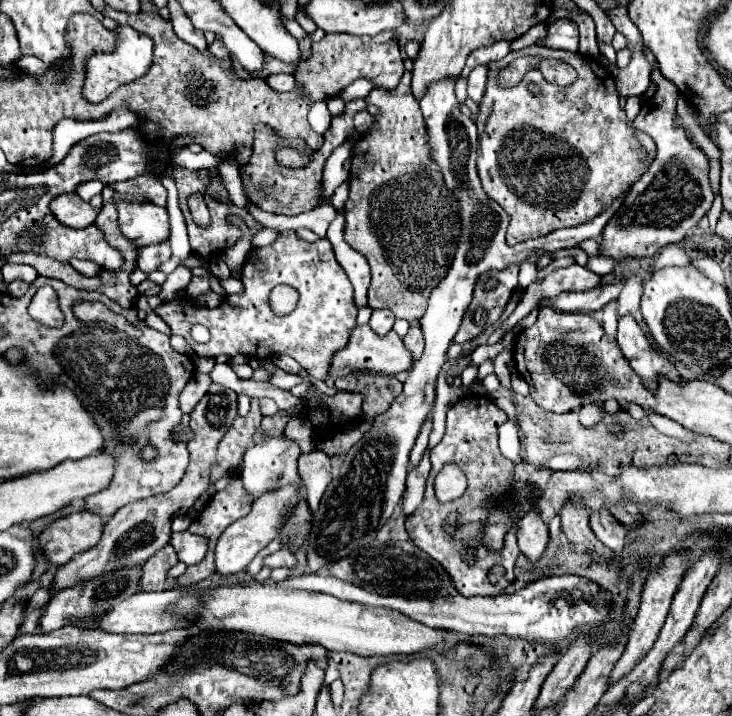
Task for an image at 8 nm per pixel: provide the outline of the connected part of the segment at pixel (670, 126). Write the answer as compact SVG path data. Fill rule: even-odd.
M653 72L651 80L657 84L657 94L641 102L641 112L633 124L655 140L657 156L649 172L633 184L621 208L603 230L601 254L613 258L655 256L663 246L683 240L687 230L697 226L713 204L713 192L709 186L709 158L687 138L685 130L677 126L677 86L659 72Z

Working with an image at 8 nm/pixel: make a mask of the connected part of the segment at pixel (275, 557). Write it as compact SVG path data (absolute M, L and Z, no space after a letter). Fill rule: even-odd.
M281 548L281 550L277 550L275 554L269 554L269 556L263 560L263 566L269 566L271 570L273 570L273 568L293 568L295 562L297 562L297 560L295 560L293 552L287 550L287 548Z

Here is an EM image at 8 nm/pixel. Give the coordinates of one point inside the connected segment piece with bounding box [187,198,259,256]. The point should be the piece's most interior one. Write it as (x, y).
(219, 234)

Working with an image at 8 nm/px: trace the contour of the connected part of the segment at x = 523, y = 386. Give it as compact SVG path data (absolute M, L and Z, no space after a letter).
M515 372L511 375L511 387L512 390L518 394L524 396L529 394L529 385L518 372Z

